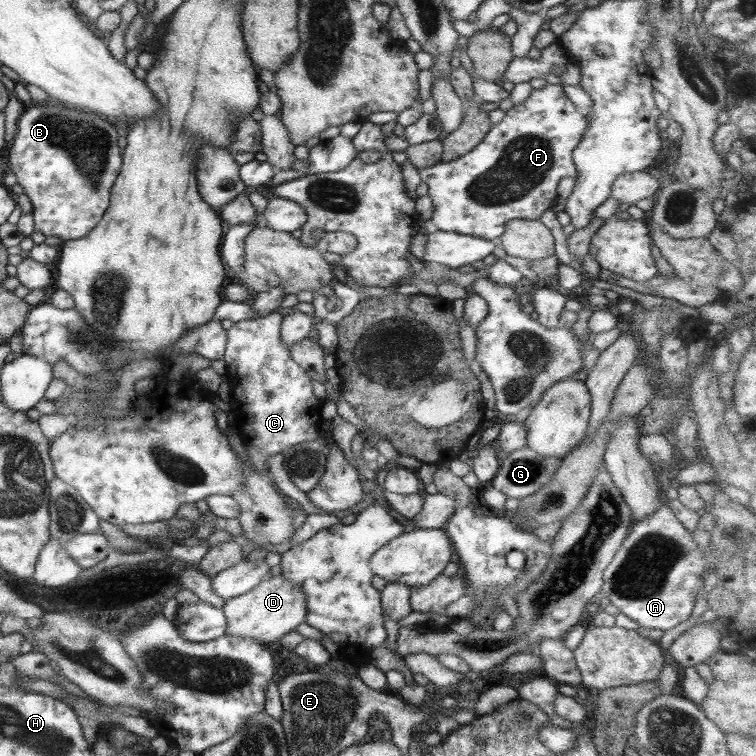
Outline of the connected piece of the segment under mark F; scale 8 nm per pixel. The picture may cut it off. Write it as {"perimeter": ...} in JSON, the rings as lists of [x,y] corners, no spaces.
{"perimeter":[[[545,84],[542,88],[533,88],[525,101],[517,105],[504,112],[500,122],[492,124],[481,142],[467,154],[449,162],[417,168],[421,182],[427,185],[426,195],[433,207],[430,220],[437,230],[493,240],[510,220],[538,220],[557,197],[557,182],[565,176],[575,178],[571,152],[583,136],[583,130],[587,130],[587,120],[567,98],[563,86]]]}

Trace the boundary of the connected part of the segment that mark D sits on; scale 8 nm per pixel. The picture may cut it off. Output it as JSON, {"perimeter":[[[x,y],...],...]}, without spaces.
{"perimeter":[[[268,575],[248,592],[224,600],[222,609],[227,621],[225,635],[255,639],[261,644],[279,640],[287,632],[294,630],[305,618],[303,590],[281,575]]]}

